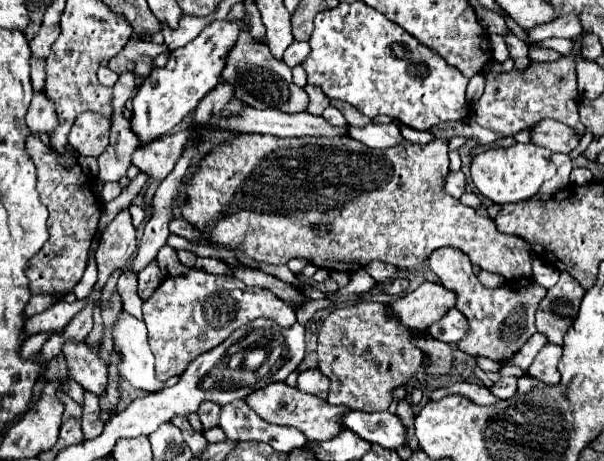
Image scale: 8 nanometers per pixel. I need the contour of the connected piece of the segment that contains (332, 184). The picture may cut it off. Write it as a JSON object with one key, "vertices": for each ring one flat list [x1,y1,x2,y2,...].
{"vertices":[[243,133,233,141,227,141,225,145,213,149,199,165,197,173,193,175,189,187,187,187,187,201,183,205,183,217,193,223,197,229,203,231,205,237,209,237,215,243,233,247,243,251,247,257,255,259,255,261,263,261,263,263,273,263,273,265,287,265,293,257,305,257,309,259,313,265,317,267,325,267,331,271,345,271,345,273,353,273,357,269,363,269,367,263,379,259,385,263,391,263,399,269,405,267,415,267,419,263,423,263,435,249,439,247,455,247,459,251,463,251,471,263,479,265,481,269,493,271,503,275,507,281,515,281,521,277,531,277,531,267,533,267,533,247,531,243,523,241,523,237,517,235,505,235,497,229,495,221,477,213,475,209,463,205,459,199,451,197,445,191,445,179,449,173,449,157,447,157,447,141,441,139,433,139,429,145,415,145,405,141,403,145,391,147,391,149,367,149,367,145,363,145,361,141,355,141,351,137,293,137,293,139,283,139,283,137,273,137,273,135,259,135,259,133]]}

